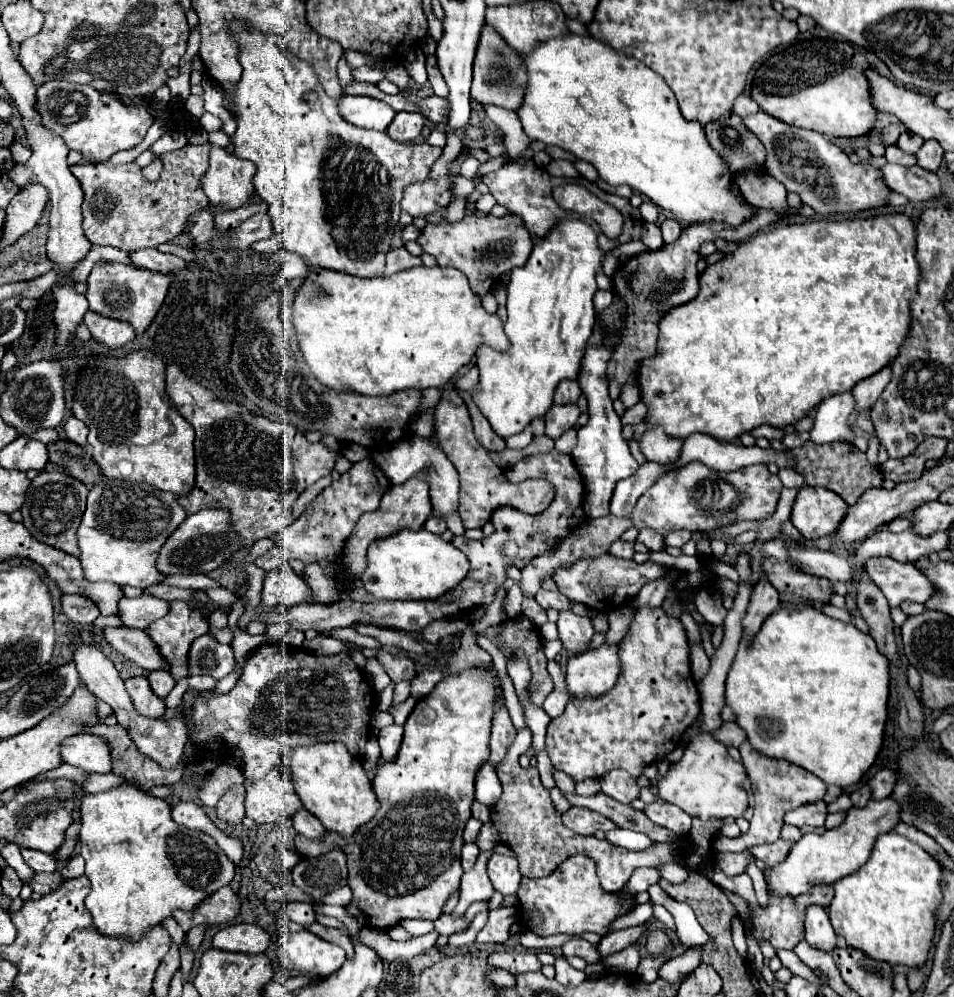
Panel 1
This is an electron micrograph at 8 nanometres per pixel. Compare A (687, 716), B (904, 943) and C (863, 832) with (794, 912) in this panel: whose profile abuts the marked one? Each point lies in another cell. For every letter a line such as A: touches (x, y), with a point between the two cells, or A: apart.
A: apart
B: touches (833, 895)
C: touches (800, 893)

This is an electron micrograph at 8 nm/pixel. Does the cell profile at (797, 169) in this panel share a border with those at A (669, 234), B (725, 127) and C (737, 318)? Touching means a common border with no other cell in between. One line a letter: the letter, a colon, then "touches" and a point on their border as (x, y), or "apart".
A: apart
B: touches (759, 141)
C: touches (823, 217)

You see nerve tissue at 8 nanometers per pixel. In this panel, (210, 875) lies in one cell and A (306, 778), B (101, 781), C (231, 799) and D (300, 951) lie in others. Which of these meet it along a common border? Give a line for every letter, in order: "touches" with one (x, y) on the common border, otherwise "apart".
A: apart
B: touches (107, 790)
C: apart
D: apart

